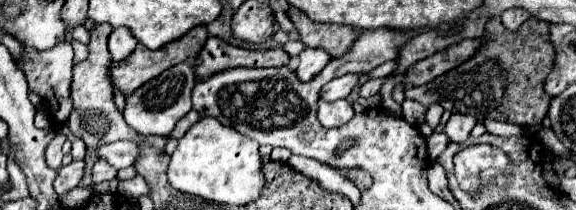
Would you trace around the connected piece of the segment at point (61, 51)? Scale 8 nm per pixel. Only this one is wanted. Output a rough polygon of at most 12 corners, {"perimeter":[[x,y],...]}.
{"perimeter":[[64,40],[38,50],[22,44],[30,92],[50,106],[54,126],[72,112],[72,52]]}

